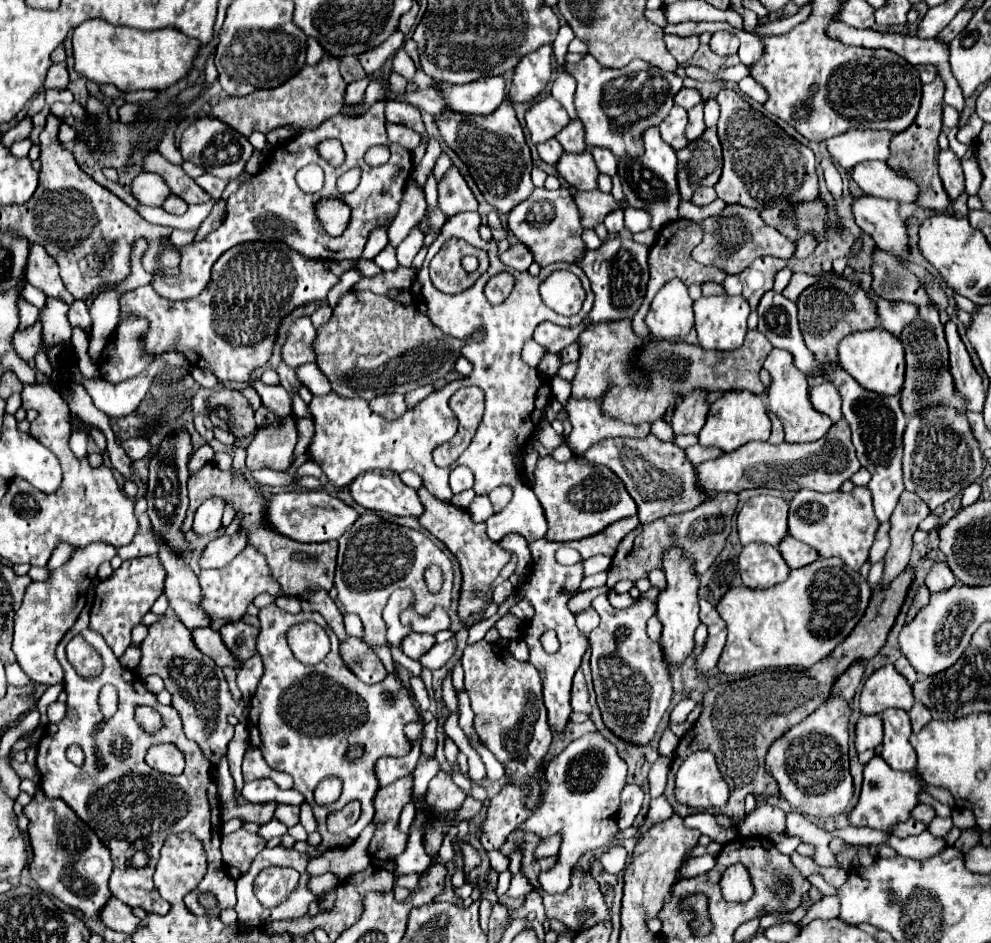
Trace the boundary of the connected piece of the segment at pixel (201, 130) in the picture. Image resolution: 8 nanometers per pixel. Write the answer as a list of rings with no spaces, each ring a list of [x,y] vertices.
[[[204,116],[204,118],[198,118],[196,122],[192,122],[184,130],[178,150],[180,150],[184,160],[194,162],[194,164],[202,166],[208,174],[230,182],[230,180],[236,180],[244,172],[246,162],[250,160],[254,148],[248,142],[248,138],[244,138],[236,130],[228,128],[224,122],[220,122],[216,118],[210,118],[210,116]]]

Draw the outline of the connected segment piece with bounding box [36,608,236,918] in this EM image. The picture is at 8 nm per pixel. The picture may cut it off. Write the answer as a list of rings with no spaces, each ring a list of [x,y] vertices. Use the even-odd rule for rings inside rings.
[[[84,608],[84,612],[80,614],[80,620],[76,620],[76,624],[68,630],[68,634],[58,644],[58,660],[62,662],[62,668],[64,668],[64,690],[68,694],[66,716],[62,722],[46,726],[44,738],[38,746],[36,768],[40,772],[40,788],[50,800],[54,798],[64,800],[104,840],[104,844],[112,848],[112,862],[114,862],[114,872],[110,876],[112,896],[116,896],[118,900],[122,900],[124,904],[132,908],[144,908],[146,912],[166,914],[170,910],[170,904],[164,898],[160,898],[160,892],[156,890],[152,880],[156,870],[156,860],[160,858],[160,850],[170,834],[192,832],[204,844],[204,852],[208,856],[208,870],[204,878],[200,880],[198,888],[192,890],[188,896],[184,896],[186,908],[196,916],[208,914],[212,918],[218,918],[220,912],[226,908],[234,908],[236,882],[226,874],[226,866],[220,860],[220,802],[216,794],[216,782],[208,778],[210,762],[204,758],[200,748],[196,748],[196,744],[184,736],[182,720],[178,712],[172,706],[158,704],[156,696],[146,690],[140,676],[120,666],[118,658],[108,648],[104,638],[90,628],[88,608]],[[74,636],[82,636],[100,654],[104,662],[104,668],[100,674],[84,678],[70,664],[66,656],[66,644]],[[104,684],[114,684],[120,696],[118,712],[110,718],[104,718],[98,708],[98,692]],[[132,704],[150,704],[152,708],[156,708],[164,718],[162,730],[154,736],[144,734],[140,726],[136,724],[136,720],[132,718]],[[96,724],[102,724],[102,730],[98,732],[98,736],[92,736],[92,740],[86,740],[84,736],[80,736],[80,734],[92,734]],[[90,742],[106,742],[114,746],[90,748]],[[160,742],[172,742],[180,746],[180,750],[186,754],[186,770],[180,776],[160,774],[146,764],[144,756],[148,748]],[[70,744],[78,744],[84,750],[86,760],[82,768],[68,761],[65,751],[66,746]],[[100,762],[102,762],[102,768],[98,766]],[[140,848],[146,848],[150,852],[150,866],[144,870],[134,870],[130,866],[130,858]],[[200,892],[214,892],[218,898],[218,908],[204,910],[198,904]]]

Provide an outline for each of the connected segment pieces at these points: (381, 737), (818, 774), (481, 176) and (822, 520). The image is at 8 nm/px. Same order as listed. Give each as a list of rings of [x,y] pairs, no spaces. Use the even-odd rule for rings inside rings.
[[[266,606],[258,614],[260,620],[260,634],[258,634],[258,654],[264,662],[264,676],[256,688],[256,694],[250,700],[250,716],[252,720],[250,730],[258,732],[258,736],[252,736],[250,742],[256,746],[270,768],[278,772],[286,772],[294,778],[294,788],[304,794],[306,802],[312,806],[318,832],[322,836],[322,842],[316,846],[320,854],[332,850],[332,848],[346,848],[364,830],[368,822],[374,820],[374,796],[378,792],[378,776],[376,776],[376,760],[382,756],[400,758],[406,756],[412,750],[412,742],[404,734],[404,724],[420,720],[420,714],[414,706],[414,700],[410,696],[410,690],[404,686],[404,682],[396,674],[388,674],[382,684],[364,684],[354,672],[348,670],[340,656],[340,640],[336,634],[328,628],[324,618],[318,612],[300,612],[290,614],[280,610],[278,606]],[[300,622],[316,622],[320,624],[326,634],[330,636],[332,648],[328,656],[322,660],[322,664],[306,666],[300,660],[294,658],[286,632]],[[386,694],[396,696],[396,704],[388,706],[384,702]],[[334,738],[334,740],[332,740]],[[352,738],[352,740],[350,740]],[[352,746],[362,746],[364,754],[356,760],[348,760],[346,752]],[[360,774],[366,776],[366,780],[360,780]],[[324,776],[338,776],[344,782],[342,796],[328,806],[318,806],[312,798],[312,792],[316,784]],[[350,800],[362,802],[362,814],[360,820],[350,826],[346,832],[330,834],[326,830],[326,816],[328,812],[344,808]]]
[[[832,686],[830,696],[820,704],[818,710],[808,714],[800,724],[790,728],[768,748],[766,772],[776,780],[782,798],[788,800],[792,810],[822,822],[848,810],[854,796],[848,758],[850,716],[852,710],[848,702],[838,692],[834,692]]]
[[[508,102],[488,116],[434,116],[446,144],[466,162],[470,176],[484,194],[486,202],[498,212],[508,214],[514,206],[524,202],[532,190],[532,158],[526,146],[518,118]]]
[[[854,488],[852,492],[814,492],[800,490],[792,502],[788,512],[788,532],[800,540],[808,542],[822,558],[836,556],[852,570],[860,570],[860,566],[868,560],[868,550],[874,542],[874,534],[878,530],[878,520],[872,510],[872,496],[868,488]]]

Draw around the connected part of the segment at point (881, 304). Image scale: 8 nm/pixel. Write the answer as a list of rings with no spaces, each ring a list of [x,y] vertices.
[[[872,294],[872,302],[876,304],[876,314],[878,314],[880,326],[894,336],[898,336],[902,332],[902,328],[906,324],[910,324],[910,320],[914,320],[914,316],[916,316],[914,304],[904,304],[904,302],[892,304],[876,294]]]

